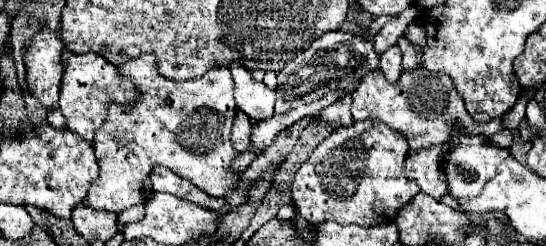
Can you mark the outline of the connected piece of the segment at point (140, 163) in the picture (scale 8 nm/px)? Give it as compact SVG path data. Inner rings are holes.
M142 54L118 70L136 82L142 98L130 110L112 104L108 120L100 130L96 130L94 152L100 166L100 178L88 190L86 202L92 208L116 214L124 208L144 204L150 194L152 168L158 164L190 180L210 196L220 198L234 192L240 174L232 172L230 164L240 152L236 152L230 142L232 122L236 116L230 70L216 68L188 82L174 82L162 78L154 70L154 58L150 54Z

